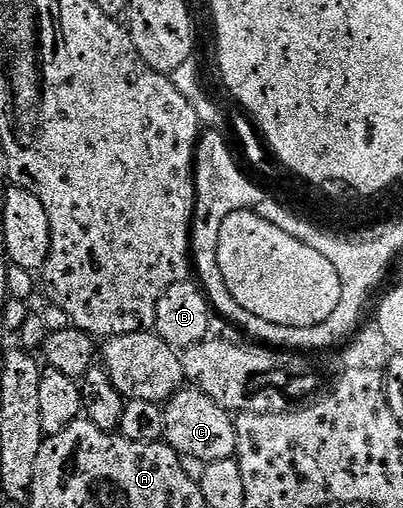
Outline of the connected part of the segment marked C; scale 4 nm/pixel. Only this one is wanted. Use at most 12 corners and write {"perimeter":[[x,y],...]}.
{"perimeter":[[184,387],[165,405],[166,444],[199,463],[232,459],[235,417]]}

